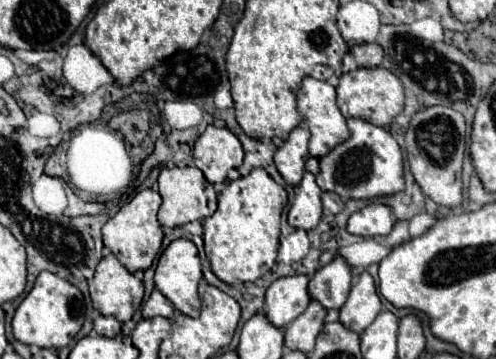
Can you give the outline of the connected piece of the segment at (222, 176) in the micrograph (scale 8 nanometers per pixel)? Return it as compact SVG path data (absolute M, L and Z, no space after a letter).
M209 125L205 129L205 133L195 141L195 147L193 147L193 161L195 165L203 171L205 179L209 183L219 183L219 181L225 181L227 179L227 173L229 169L237 169L241 163L243 163L243 147L239 143L239 139L227 129L219 129L215 125Z

